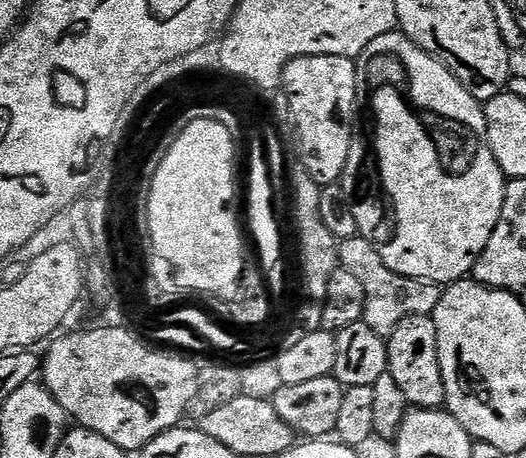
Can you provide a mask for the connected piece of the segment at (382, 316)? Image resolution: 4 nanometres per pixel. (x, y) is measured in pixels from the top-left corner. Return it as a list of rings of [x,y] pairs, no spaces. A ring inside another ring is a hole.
[[[350,238],[339,244],[339,264],[342,269],[353,272],[353,277],[361,283],[365,292],[365,312],[363,322],[385,339],[391,337],[393,328],[409,316],[434,315],[441,300],[443,290],[434,282],[424,282],[421,278],[406,278],[393,272],[381,260],[377,248],[364,238]]]

